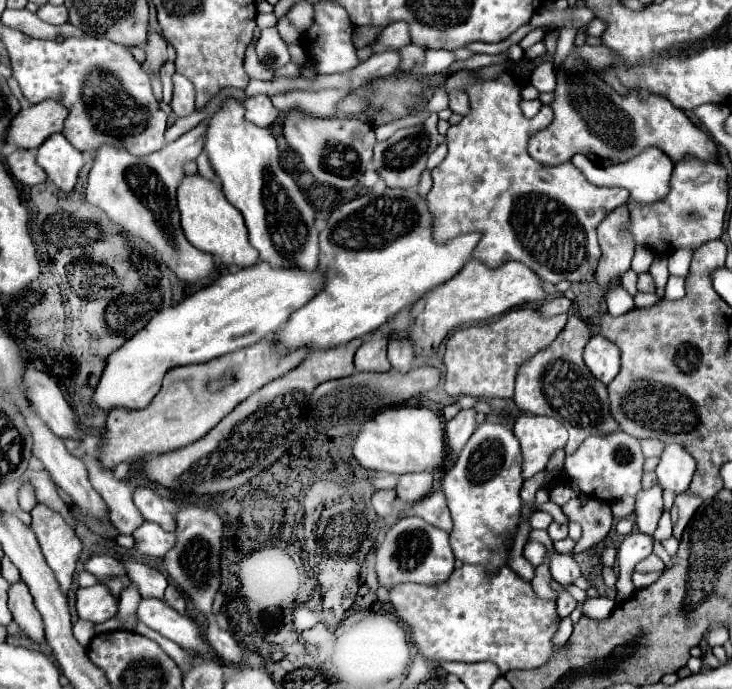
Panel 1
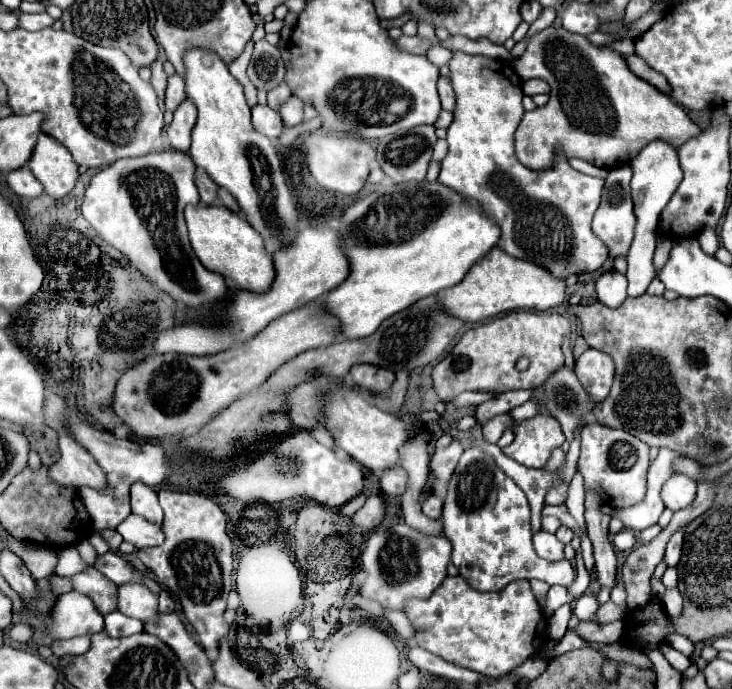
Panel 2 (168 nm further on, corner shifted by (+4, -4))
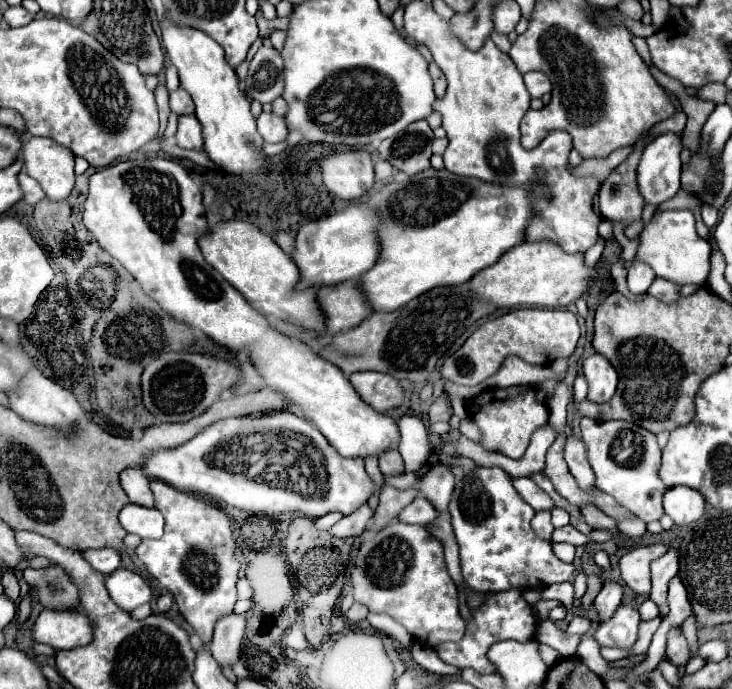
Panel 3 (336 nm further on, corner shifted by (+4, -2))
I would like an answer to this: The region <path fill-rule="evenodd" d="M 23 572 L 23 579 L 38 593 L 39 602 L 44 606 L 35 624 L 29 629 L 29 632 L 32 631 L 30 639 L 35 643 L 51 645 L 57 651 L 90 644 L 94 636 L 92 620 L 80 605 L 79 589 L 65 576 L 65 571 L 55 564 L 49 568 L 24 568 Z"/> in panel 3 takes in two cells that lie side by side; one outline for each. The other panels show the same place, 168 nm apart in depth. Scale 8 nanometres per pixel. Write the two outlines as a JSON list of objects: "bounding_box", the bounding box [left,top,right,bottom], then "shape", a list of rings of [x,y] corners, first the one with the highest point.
[{"bounding_box":[23,564,79,608],"shape":[[[58,564],[49,568],[24,568],[23,579],[39,595],[39,602],[44,608],[77,608],[79,589],[65,576],[65,571]]]},{"bounding_box":[30,605,94,651],"shape":[[[81,605],[68,609],[44,608],[30,631],[32,641],[51,645],[57,651],[88,645],[94,636],[92,620]]]}]

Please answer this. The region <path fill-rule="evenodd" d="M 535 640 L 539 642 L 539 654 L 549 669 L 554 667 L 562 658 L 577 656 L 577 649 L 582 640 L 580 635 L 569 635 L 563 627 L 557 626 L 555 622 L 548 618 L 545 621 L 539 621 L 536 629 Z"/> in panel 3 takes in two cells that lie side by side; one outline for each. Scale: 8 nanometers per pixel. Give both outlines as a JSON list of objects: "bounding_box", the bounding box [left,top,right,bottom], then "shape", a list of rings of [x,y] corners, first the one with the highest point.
[{"bounding_box":[535,618,582,659],"shape":[[[549,618],[545,621],[539,621],[538,629],[536,630],[535,640],[539,644],[545,644],[555,649],[561,659],[572,659],[572,657],[577,656],[577,645],[582,640],[581,635],[569,635],[563,627],[557,626]]]},{"bounding_box":[538,644,562,669],"shape":[[[539,644],[538,646],[540,658],[548,665],[549,669],[554,667],[558,661],[562,660],[559,656],[559,653],[556,652],[555,649],[552,649],[550,646],[545,644]]]}]

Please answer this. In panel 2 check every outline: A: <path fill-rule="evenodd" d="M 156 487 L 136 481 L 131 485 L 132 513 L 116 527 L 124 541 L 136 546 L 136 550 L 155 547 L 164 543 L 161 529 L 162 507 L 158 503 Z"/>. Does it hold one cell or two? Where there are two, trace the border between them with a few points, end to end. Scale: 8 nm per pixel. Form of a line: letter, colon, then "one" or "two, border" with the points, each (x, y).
A: two, border (132, 513), (141, 514), (160, 526)

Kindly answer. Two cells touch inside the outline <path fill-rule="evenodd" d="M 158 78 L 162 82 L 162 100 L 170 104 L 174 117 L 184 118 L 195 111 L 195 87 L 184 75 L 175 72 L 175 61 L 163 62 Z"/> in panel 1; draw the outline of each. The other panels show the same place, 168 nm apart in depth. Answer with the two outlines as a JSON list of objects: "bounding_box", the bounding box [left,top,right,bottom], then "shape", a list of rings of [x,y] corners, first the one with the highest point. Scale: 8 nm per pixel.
[{"bounding_box":[158,61,175,104],"shape":[[[165,61],[163,62],[161,68],[159,68],[158,78],[161,80],[162,84],[162,100],[164,103],[170,104],[173,96],[173,75],[175,72],[175,61]]]},{"bounding_box":[170,72,195,118],"shape":[[[174,72],[173,96],[170,101],[172,115],[184,118],[195,111],[195,87],[181,73]]]}]

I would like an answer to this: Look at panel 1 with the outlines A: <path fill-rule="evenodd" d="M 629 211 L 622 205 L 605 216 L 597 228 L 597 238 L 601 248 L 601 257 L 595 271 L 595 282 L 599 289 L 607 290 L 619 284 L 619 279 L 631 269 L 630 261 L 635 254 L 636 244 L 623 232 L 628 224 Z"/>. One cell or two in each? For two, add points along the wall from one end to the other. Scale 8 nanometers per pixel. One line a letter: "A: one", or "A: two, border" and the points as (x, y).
A: one

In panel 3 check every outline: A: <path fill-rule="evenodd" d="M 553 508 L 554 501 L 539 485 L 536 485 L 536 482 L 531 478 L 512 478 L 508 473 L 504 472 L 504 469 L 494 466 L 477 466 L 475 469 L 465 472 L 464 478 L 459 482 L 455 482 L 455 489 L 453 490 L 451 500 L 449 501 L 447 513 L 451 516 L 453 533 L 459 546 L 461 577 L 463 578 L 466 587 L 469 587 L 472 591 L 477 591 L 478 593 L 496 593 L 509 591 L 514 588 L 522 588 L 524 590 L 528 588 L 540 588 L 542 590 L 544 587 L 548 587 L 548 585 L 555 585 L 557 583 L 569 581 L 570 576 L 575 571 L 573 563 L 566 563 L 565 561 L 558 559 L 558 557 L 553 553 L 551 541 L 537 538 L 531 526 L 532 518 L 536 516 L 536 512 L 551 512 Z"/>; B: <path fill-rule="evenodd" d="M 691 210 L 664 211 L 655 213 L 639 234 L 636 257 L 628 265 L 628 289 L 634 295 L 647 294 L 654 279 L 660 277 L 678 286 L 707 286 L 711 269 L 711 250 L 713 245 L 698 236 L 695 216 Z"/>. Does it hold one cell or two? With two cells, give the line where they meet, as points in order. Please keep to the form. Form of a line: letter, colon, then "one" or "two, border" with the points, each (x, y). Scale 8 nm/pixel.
A: two, border (513, 478), (512, 483), (515, 490), (537, 511)
B: two, border (634, 258), (643, 260), (657, 276)

